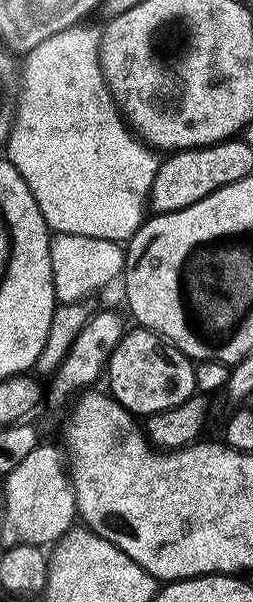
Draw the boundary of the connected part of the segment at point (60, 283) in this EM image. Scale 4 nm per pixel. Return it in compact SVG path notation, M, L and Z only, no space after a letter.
M55 234L50 242L53 283L56 287L59 304L81 304L88 297L123 276L126 268L125 248L119 243L110 240L88 239L87 236Z

